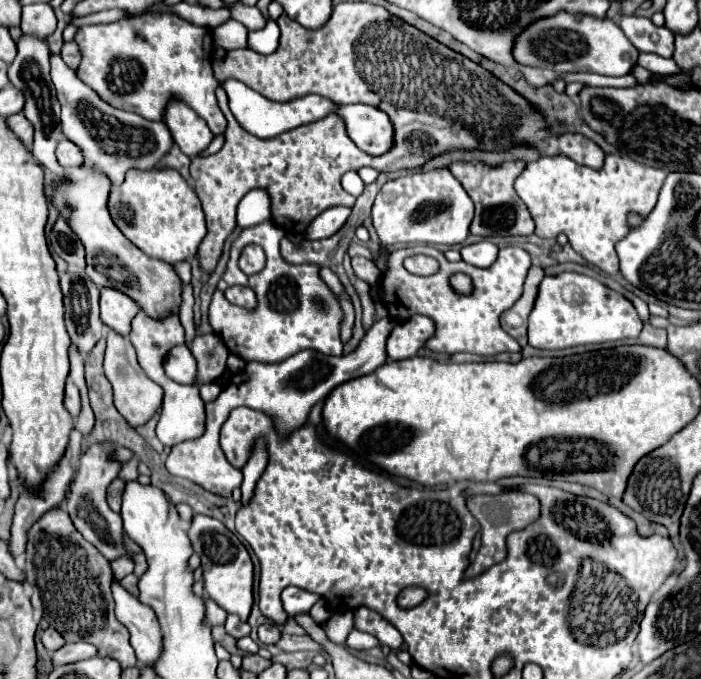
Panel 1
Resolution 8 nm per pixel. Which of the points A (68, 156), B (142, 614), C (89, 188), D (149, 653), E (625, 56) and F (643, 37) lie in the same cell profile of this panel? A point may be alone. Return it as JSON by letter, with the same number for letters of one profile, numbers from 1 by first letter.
{"A":1,"B":2,"C":3,"D":2,"E":4,"F":5}

